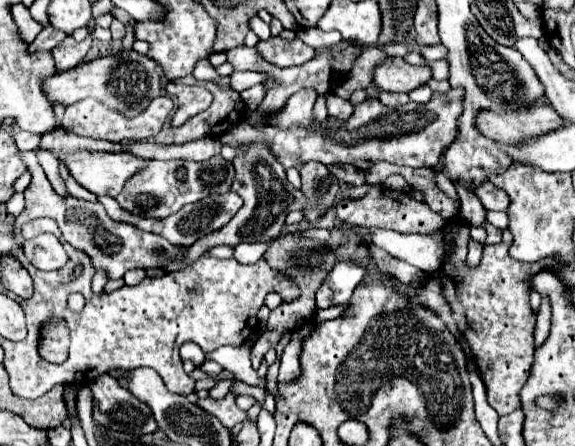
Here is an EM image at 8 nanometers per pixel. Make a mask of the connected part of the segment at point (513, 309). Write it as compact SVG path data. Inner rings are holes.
M456 226L454 255L442 267L438 277L442 279L444 293L452 305L454 319L460 333L468 339L474 361L482 373L488 403L498 411L498 415L508 415L520 407L520 389L524 387L534 359L534 327L536 315L530 309L530 289L532 277L536 273L554 269L558 257L542 259L538 263L520 263L510 259L510 243L502 241L498 245L486 245L478 267L468 267L467 258L469 227Z

